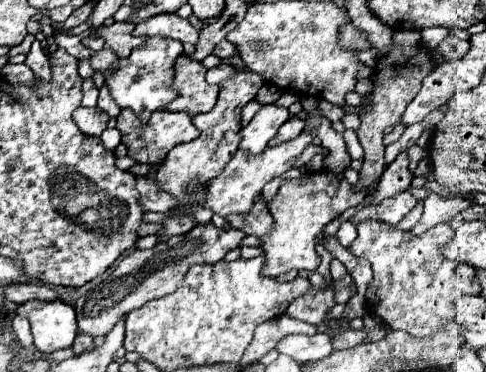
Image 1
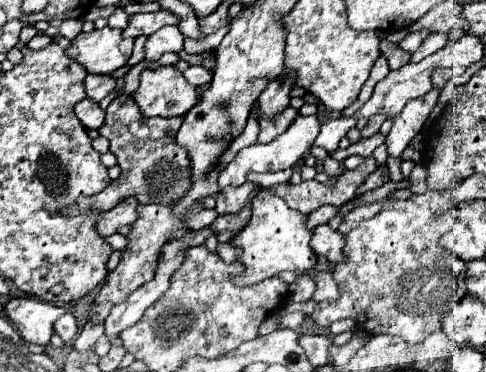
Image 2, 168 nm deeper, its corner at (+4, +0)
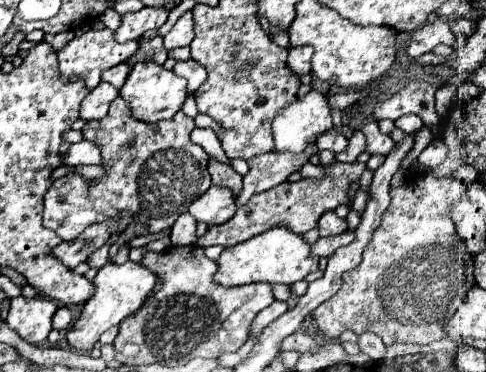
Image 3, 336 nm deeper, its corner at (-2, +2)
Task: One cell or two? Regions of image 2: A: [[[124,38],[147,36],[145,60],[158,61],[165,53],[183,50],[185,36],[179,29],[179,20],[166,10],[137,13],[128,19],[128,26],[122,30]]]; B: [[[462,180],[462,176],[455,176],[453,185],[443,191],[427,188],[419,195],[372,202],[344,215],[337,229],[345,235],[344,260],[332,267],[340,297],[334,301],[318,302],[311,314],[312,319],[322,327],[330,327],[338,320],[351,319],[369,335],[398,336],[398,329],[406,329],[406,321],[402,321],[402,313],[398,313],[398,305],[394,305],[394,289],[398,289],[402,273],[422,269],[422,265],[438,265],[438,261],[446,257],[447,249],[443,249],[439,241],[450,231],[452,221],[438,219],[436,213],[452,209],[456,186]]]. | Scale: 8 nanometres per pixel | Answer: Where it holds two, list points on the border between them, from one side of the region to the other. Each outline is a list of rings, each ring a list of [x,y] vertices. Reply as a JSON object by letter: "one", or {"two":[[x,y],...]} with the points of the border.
{"A":{"two":[[178,26],[173,24],[164,25],[147,36]]},"B":{"two":[[384,201],[381,204],[381,208],[375,214],[370,218],[364,219],[345,236]]}}

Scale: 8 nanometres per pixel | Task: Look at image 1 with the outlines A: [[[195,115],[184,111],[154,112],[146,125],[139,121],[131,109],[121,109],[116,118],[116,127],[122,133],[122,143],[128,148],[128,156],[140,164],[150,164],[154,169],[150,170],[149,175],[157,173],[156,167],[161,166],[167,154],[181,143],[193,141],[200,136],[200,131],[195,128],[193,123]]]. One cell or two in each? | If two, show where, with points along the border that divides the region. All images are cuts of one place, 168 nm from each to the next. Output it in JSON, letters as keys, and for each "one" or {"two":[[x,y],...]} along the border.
{"A":"one"}

